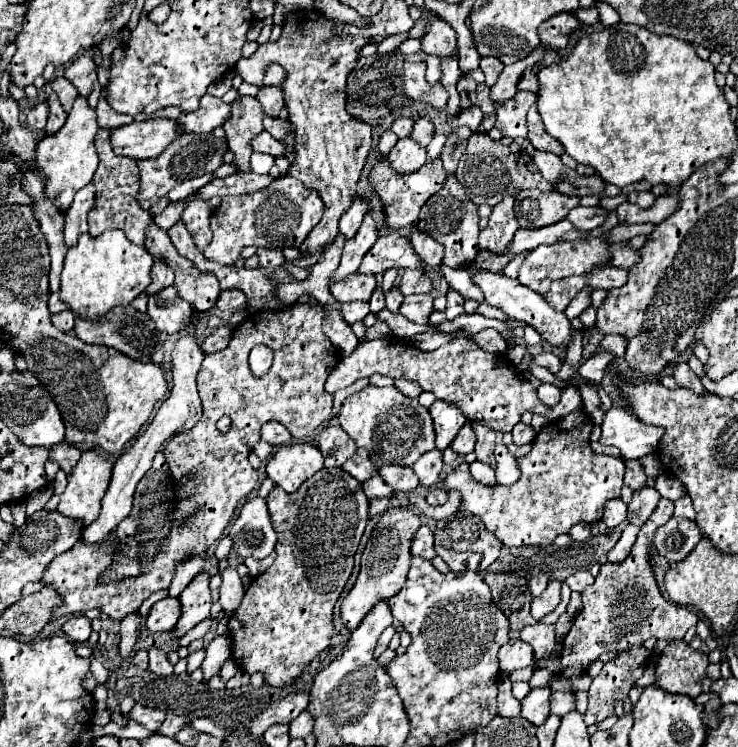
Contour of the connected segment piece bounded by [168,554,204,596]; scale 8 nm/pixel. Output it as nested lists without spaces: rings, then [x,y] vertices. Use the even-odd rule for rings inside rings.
[[[204,554],[192,556],[186,560],[186,564],[180,564],[176,570],[176,576],[168,588],[168,596],[180,596],[180,592],[190,584],[190,580],[204,568]]]

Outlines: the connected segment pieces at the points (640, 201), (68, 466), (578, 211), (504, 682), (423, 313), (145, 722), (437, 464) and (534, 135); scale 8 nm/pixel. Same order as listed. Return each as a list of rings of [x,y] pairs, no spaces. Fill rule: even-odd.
[[[632,192],[628,196],[628,202],[638,204],[640,208],[650,208],[654,204],[654,200],[656,200],[656,196],[652,192]]]
[[[58,444],[58,446],[50,448],[50,458],[56,460],[64,472],[70,472],[80,458],[80,450],[74,446],[64,446],[64,444],[60,446]]]
[[[576,206],[570,210],[568,220],[578,228],[578,230],[594,230],[598,226],[602,226],[606,222],[606,218],[610,216],[608,210],[604,208],[584,208],[584,206]]]
[[[502,674],[500,680],[498,680],[498,698],[496,698],[496,702],[498,702],[498,714],[500,716],[508,716],[508,718],[520,716],[520,702],[512,696],[512,682],[508,680],[506,674]]]
[[[412,294],[412,296],[404,298],[400,312],[402,312],[402,316],[406,316],[408,320],[412,320],[416,324],[428,324],[428,318],[434,310],[432,302],[434,302],[432,294]]]
[[[136,702],[134,704],[134,708],[130,710],[130,718],[134,718],[138,724],[142,724],[144,728],[152,728],[152,730],[156,730],[156,728],[160,728],[160,724],[164,722],[164,712],[162,710],[156,710],[156,708],[148,708],[148,706],[144,706],[144,704],[140,704],[140,702]]]
[[[430,450],[424,456],[420,456],[412,470],[416,472],[420,486],[424,488],[434,488],[440,480],[440,472],[442,472],[442,452],[440,450]]]
[[[536,104],[530,108],[528,112],[528,140],[532,142],[532,146],[536,150],[544,150],[544,152],[552,152],[556,156],[564,154],[564,148],[558,140],[554,140],[552,136],[546,134],[546,130],[542,128],[542,118],[538,114]]]

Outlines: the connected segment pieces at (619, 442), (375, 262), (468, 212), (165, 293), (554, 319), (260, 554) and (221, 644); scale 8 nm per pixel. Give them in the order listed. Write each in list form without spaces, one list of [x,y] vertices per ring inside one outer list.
[[[612,406],[604,416],[600,444],[616,446],[620,456],[630,460],[656,452],[663,434],[663,428],[642,424],[626,406]]]
[[[386,232],[378,236],[374,246],[366,252],[360,264],[360,274],[374,274],[382,276],[388,268],[410,268],[420,270],[420,258],[412,250],[412,244],[408,238],[404,238],[400,232]]]
[[[448,176],[444,182],[444,188],[440,192],[436,192],[434,196],[430,196],[428,202],[420,208],[414,228],[418,228],[420,232],[438,240],[444,246],[444,264],[446,266],[466,268],[466,264],[470,264],[470,260],[474,260],[480,250],[478,248],[478,232],[480,232],[478,220],[480,220],[478,208],[474,206],[474,202],[468,200],[462,184],[454,176]]]
[[[168,286],[162,292],[148,298],[148,316],[154,320],[158,330],[174,334],[188,326],[190,304],[176,296],[174,288]]]
[[[468,266],[468,272],[470,272],[472,282],[484,292],[484,302],[488,302],[494,308],[504,310],[504,314],[508,314],[512,320],[520,320],[520,322],[530,324],[552,346],[568,346],[568,340],[572,334],[572,326],[570,326],[568,318],[562,312],[554,312],[554,308],[550,308],[540,294],[530,292],[530,288],[522,286],[520,282],[516,282],[514,278],[508,278],[502,272],[478,270],[474,266]]]
[[[260,496],[250,498],[236,516],[230,532],[234,552],[242,558],[266,558],[276,546],[276,532],[270,522],[266,500]]]
[[[216,636],[206,646],[206,658],[202,662],[202,670],[204,670],[204,680],[202,682],[208,682],[210,676],[214,676],[222,668],[222,664],[230,658],[230,648],[232,648],[230,636]]]

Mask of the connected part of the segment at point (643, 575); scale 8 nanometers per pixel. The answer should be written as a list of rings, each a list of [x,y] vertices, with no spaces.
[[[660,498],[656,510],[652,516],[644,522],[644,526],[638,532],[636,544],[630,552],[630,556],[620,564],[604,564],[600,568],[600,574],[596,576],[596,582],[582,592],[582,610],[576,614],[574,624],[570,632],[564,638],[564,648],[560,654],[560,676],[572,678],[586,674],[588,666],[600,658],[604,652],[620,652],[628,650],[630,644],[642,644],[648,638],[656,640],[678,640],[684,638],[684,634],[696,626],[698,616],[694,610],[678,604],[670,604],[658,590],[652,564],[650,564],[650,550],[654,534],[660,526],[664,526],[672,518],[674,502]]]

